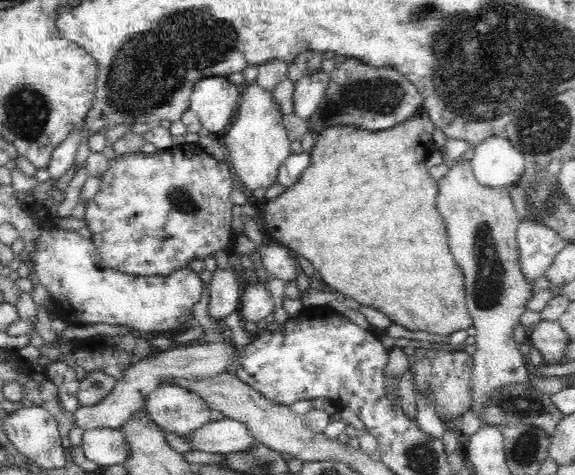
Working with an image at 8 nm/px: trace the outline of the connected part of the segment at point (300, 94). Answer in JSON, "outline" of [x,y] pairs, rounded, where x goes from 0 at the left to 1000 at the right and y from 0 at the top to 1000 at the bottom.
{"outline":[[[551,147],[513,173],[510,227],[520,248],[536,253],[550,236],[563,206],[572,166],[572,156]]]}

